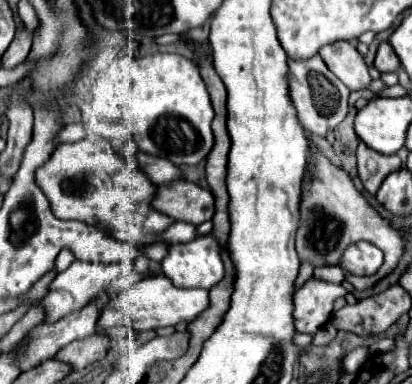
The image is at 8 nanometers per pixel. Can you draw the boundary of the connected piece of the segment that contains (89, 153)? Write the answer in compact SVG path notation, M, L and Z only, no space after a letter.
M82 139L56 147L48 161L34 173L36 183L50 201L52 213L60 219L76 219L96 225L120 241L140 245L154 243L158 233L174 221L150 207L156 185L152 185L138 169L136 149L134 145L130 147L130 171L128 163L112 149L110 141Z

